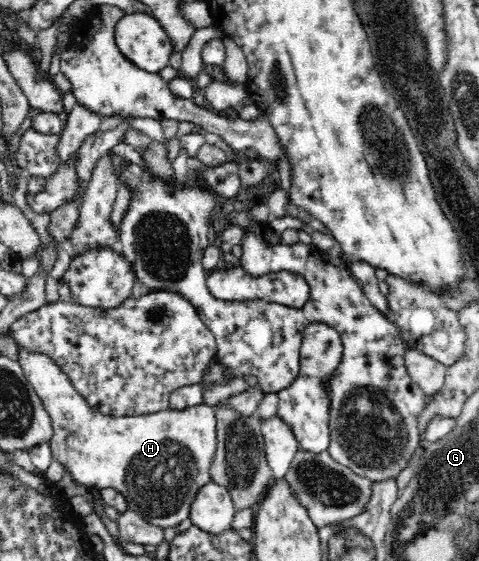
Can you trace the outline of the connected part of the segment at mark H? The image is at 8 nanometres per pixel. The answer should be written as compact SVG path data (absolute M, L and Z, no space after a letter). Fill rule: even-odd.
M20 348L19 363L52 419L55 435L50 441L50 447L53 458L64 466L76 482L89 489L113 488L121 492L127 499L129 509L145 522L162 529L176 526L190 516L190 508L197 491L211 479L209 472L218 442L214 407L203 402L181 409L158 410L151 414L105 416L86 405L74 392L69 379L53 365L51 359L27 353Z

